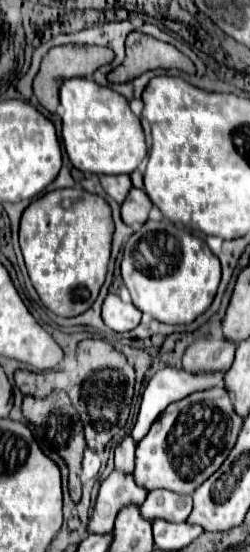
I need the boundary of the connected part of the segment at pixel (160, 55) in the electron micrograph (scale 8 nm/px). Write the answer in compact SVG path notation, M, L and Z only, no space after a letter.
M131 32L127 36L125 46L127 46L127 56L121 66L117 66L107 74L109 82L117 82L117 84L129 82L135 76L155 68L177 68L187 74L195 74L195 66L185 54L179 54L175 46L159 42L153 36Z

